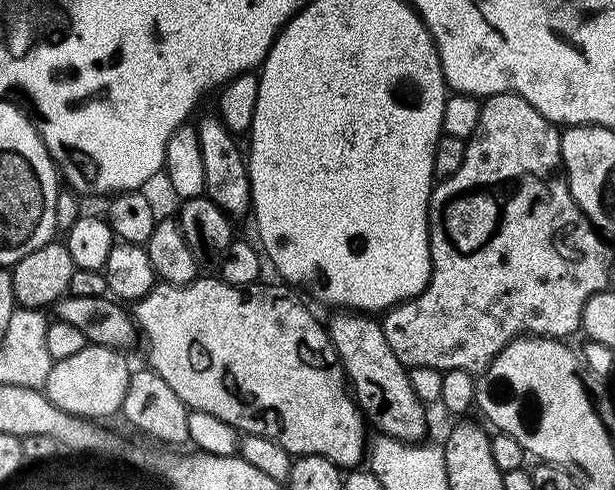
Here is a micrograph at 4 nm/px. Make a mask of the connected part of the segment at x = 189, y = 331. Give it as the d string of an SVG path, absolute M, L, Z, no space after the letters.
M196 277L193 282L186 285L156 282L155 288L145 298L138 300L134 307L134 322L142 336L144 333L147 337L147 343L151 346L150 370L156 371L167 382L169 389L173 389L173 393L177 393L177 397L181 397L181 401L188 409L212 414L235 427L243 435L269 437L269 441L277 441L277 445L281 445L281 449L285 449L292 457L320 455L340 469L355 469L362 464L359 463L362 459L364 462L365 452L369 447L369 439L367 443L368 424L365 422L363 412L359 409L359 404L349 394L347 376L343 374L343 369L338 364L339 354L333 345L328 328L324 324L322 327L315 320L314 313L305 304L298 303L297 300L290 299L287 295L278 295L275 291L266 291L263 285L231 287L218 277L212 277L212 279Z

